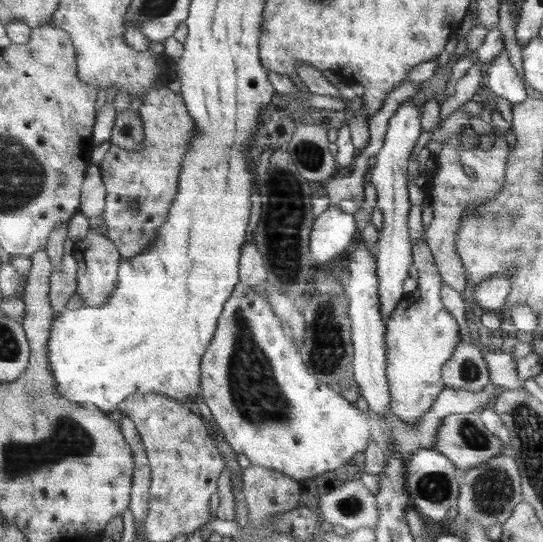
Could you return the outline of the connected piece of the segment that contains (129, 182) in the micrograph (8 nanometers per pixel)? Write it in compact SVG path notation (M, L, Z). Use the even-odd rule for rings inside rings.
M169 87L152 89L143 96L139 112L146 137L143 147L139 151L129 151L111 144L99 164L107 188L106 208L103 215L107 227L106 235L118 247L123 258L134 258L146 252L158 238L159 229L166 225L171 206L174 204L175 197L179 195L178 183L182 173L183 158L198 130L184 97Z

